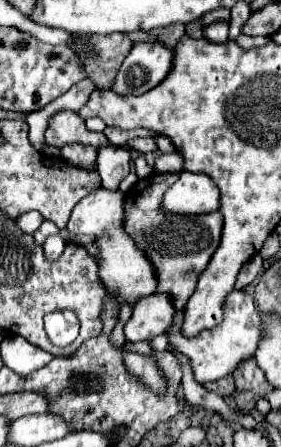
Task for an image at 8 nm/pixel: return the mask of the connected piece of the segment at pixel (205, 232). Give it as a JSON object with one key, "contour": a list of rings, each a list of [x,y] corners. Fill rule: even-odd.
{"contour":[[[152,173],[150,177],[140,179],[124,195],[124,229],[134,243],[146,251],[148,261],[156,269],[156,293],[172,295],[172,303],[180,311],[192,297],[198,275],[206,269],[220,243],[222,215],[218,211],[210,215],[172,215],[162,211],[160,203],[164,199],[164,191],[178,179],[178,175],[180,173]]]}

